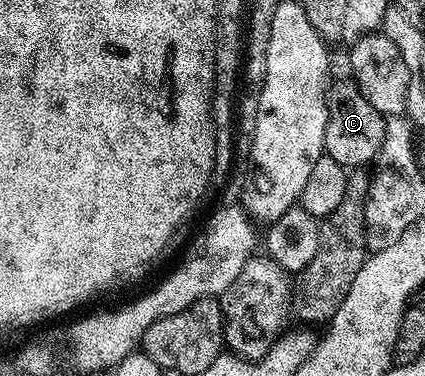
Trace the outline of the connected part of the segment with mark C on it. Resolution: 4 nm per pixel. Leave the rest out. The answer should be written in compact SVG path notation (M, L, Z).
M351 78L340 79L331 84L327 93L328 120L324 138L324 154L334 157L345 169L364 169L375 160L382 149L385 116L366 101Z

